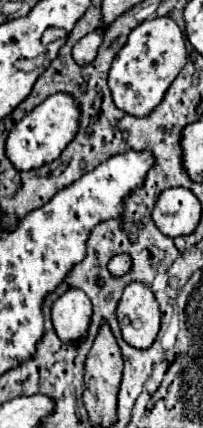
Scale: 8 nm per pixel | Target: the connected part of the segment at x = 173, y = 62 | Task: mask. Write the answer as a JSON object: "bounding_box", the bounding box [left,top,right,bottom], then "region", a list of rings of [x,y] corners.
{"bounding_box":[108,17,186,117],"region":[[[154,17],[142,21],[136,29],[132,29],[126,45],[118,51],[116,59],[112,61],[108,87],[112,91],[114,105],[128,115],[146,117],[162,101],[164,93],[178,77],[184,65],[186,65],[184,37],[174,19]]]}

